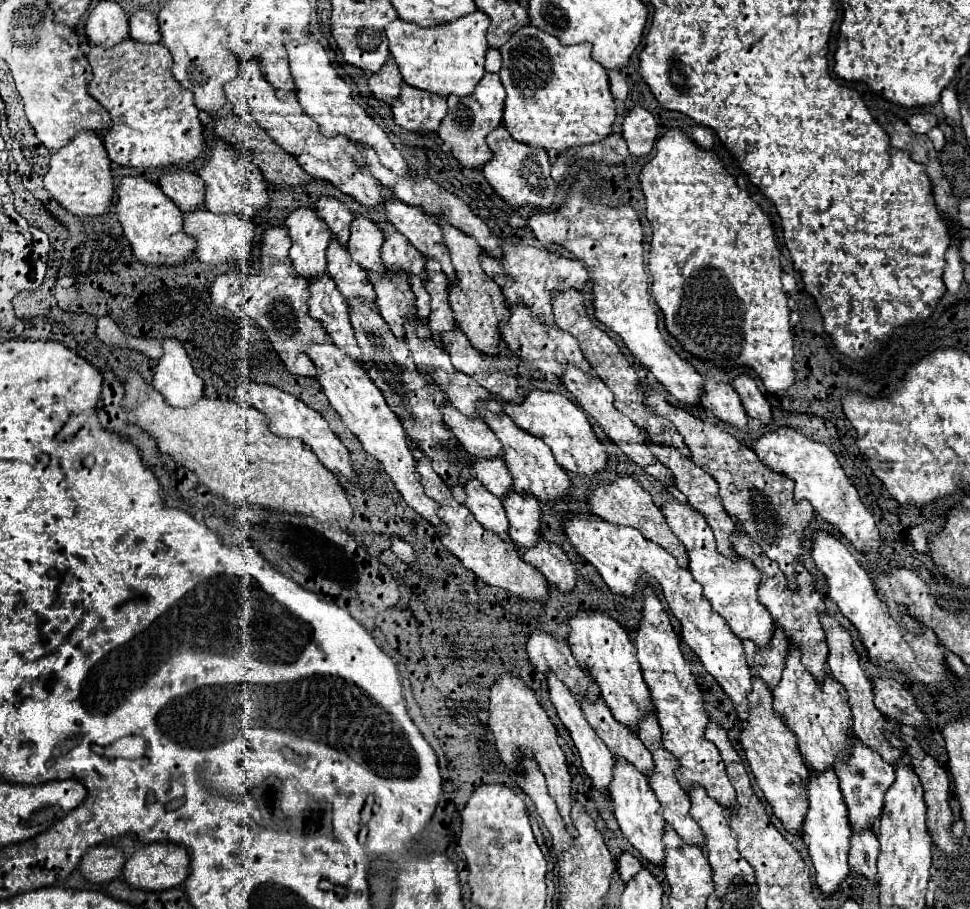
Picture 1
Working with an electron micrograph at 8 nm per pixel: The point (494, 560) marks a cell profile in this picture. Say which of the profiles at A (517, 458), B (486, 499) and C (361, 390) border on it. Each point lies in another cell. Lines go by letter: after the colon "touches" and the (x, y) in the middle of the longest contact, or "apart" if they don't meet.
A: apart
B: touches (481, 524)
C: touches (427, 493)

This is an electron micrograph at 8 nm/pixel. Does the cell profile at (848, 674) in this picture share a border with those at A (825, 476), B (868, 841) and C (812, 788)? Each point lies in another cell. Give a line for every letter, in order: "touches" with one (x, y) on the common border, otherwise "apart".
A: apart
B: apart
C: apart

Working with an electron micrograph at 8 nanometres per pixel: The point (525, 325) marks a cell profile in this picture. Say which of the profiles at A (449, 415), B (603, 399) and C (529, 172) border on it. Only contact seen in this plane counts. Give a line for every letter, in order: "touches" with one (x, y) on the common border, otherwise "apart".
A: apart
B: touches (573, 364)
C: apart

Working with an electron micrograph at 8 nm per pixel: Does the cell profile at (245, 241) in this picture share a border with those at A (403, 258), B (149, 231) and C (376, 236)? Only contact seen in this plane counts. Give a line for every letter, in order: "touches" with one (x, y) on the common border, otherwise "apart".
A: apart
B: touches (188, 234)
C: apart

